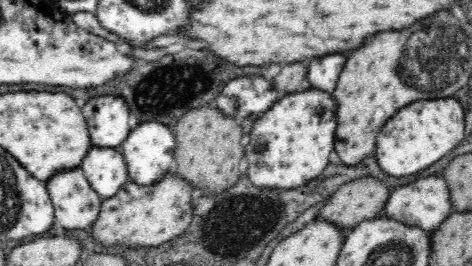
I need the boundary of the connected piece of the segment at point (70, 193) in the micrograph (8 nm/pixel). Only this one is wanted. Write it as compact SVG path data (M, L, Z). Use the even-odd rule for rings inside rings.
M80 167L63 169L47 179L54 218L65 229L87 229L99 215L103 199L91 187Z

